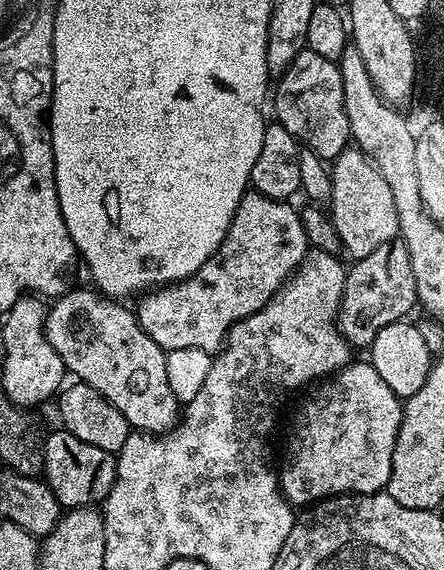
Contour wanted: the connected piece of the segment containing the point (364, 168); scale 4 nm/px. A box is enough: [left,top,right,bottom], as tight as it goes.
[329,146,399,261]

